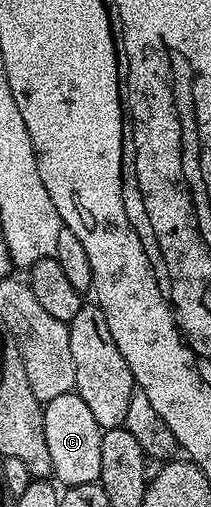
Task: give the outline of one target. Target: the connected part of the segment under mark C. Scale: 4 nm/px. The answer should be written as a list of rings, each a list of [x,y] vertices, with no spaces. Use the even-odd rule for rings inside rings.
[[[74,391],[57,395],[57,399],[43,405],[43,418],[45,443],[49,447],[49,459],[53,459],[54,480],[63,487],[96,484],[101,475],[101,439],[105,431],[97,419],[93,419],[85,399]]]

